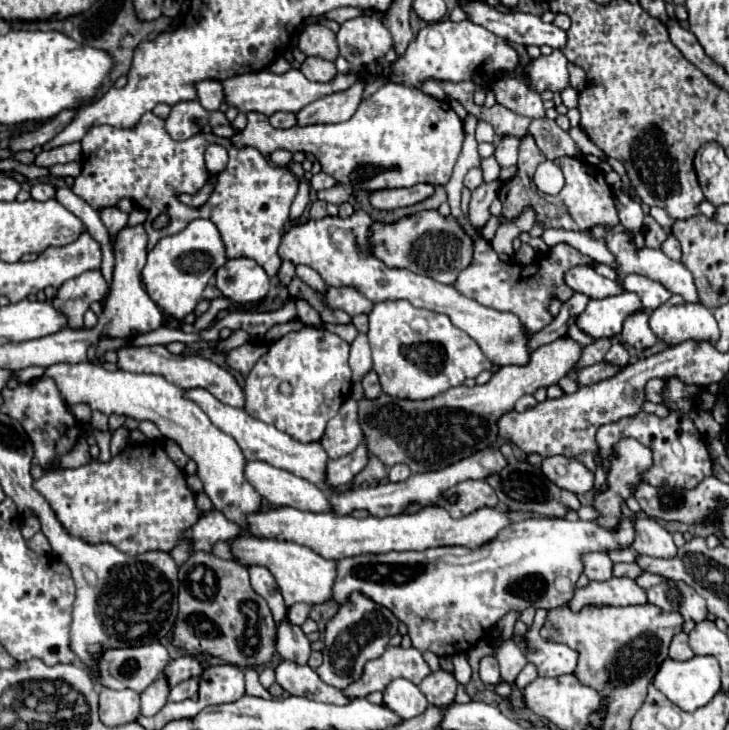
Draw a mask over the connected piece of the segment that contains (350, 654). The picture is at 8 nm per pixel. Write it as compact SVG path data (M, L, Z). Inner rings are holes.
M352 592L348 596L346 604L338 610L338 614L326 624L326 634L324 634L324 662L320 668L316 668L316 674L320 676L322 682L334 684L338 690L346 688L354 680L360 678L364 664L370 658L378 658L386 646L388 640L398 632L398 618L384 606L368 600L362 592Z

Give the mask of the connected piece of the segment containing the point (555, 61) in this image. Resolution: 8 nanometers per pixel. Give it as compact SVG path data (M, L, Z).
M554 50L550 56L540 56L532 60L524 68L524 74L530 74L532 86L536 92L542 92L542 90L562 92L564 88L570 86L568 58L560 50Z

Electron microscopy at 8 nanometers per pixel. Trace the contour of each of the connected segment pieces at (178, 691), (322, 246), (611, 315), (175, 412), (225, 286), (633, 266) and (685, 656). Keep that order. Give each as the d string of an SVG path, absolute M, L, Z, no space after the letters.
M190 678L190 680L184 680L180 682L178 686L170 688L170 694L168 694L168 700L170 702L180 702L180 700L186 700L186 698L192 698L196 692L198 692L198 678Z
M358 210L350 218L340 216L326 216L322 220L308 220L306 224L292 226L280 242L280 258L290 260L294 264L306 264L322 274L328 286L350 286L358 292L364 292L368 300L372 302L384 302L384 300L410 300L416 308L426 308L432 312L446 314L454 326L470 334L486 358L492 364L506 366L506 364L526 364L530 358L528 350L528 334L524 334L524 328L520 320L514 314L498 312L492 308L486 308L478 304L472 298L462 296L454 286L440 284L432 280L430 276L414 274L406 268L390 268L380 258L372 254L372 218Z
M624 292L620 296L612 296L604 300L590 300L586 310L578 316L578 326L582 332L590 334L596 340L614 338L622 332L622 324L626 316L640 310L644 310L640 298L632 292Z
M90 362L80 364L54 364L44 370L40 378L30 380L36 384L38 380L52 378L62 394L62 400L72 404L88 404L92 410L100 410L106 416L124 414L134 420L152 420L162 436L180 444L180 448L198 464L198 478L204 484L204 492L212 500L214 508L222 512L230 522L246 528L248 514L256 514L262 506L262 496L254 490L254 486L244 476L246 458L236 444L236 440L222 430L218 430L210 418L196 406L194 402L184 398L182 388L170 384L166 378L156 374L136 374L126 370L106 370L102 366L94 366Z
M234 258L218 268L216 286L232 302L258 302L268 294L270 278L254 260Z
M596 226L590 230L592 238L604 240L604 244L608 246L608 250L616 256L620 268L618 268L618 276L626 276L626 274L642 274L650 280L660 282L666 290L670 290L672 294L680 294L686 302L698 302L698 292L696 292L696 284L694 284L694 276L688 268L684 268L682 262L674 262L668 256L664 256L662 250L652 250L652 248L642 248L638 250L636 244L632 242L632 238L628 236L628 232L624 232L622 228L604 228L604 226Z
M680 632L680 634L674 636L674 640L672 640L672 644L669 646L668 656L672 658L672 660L677 661L690 660L690 658L694 656L694 652L692 652L690 646L688 646L688 634Z

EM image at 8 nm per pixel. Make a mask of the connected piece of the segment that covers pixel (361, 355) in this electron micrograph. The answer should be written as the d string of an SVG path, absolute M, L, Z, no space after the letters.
M358 334L356 340L350 346L350 368L352 368L352 380L360 382L370 370L372 370L372 356L366 334Z

